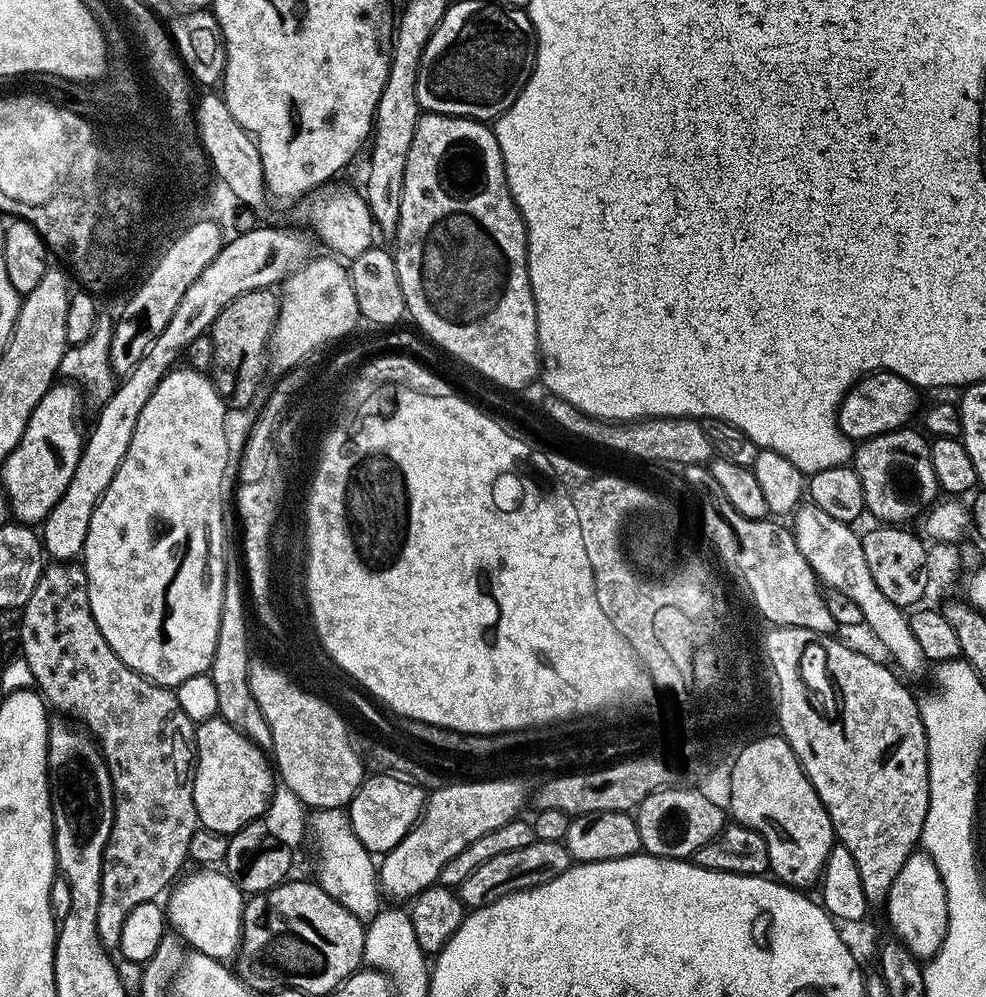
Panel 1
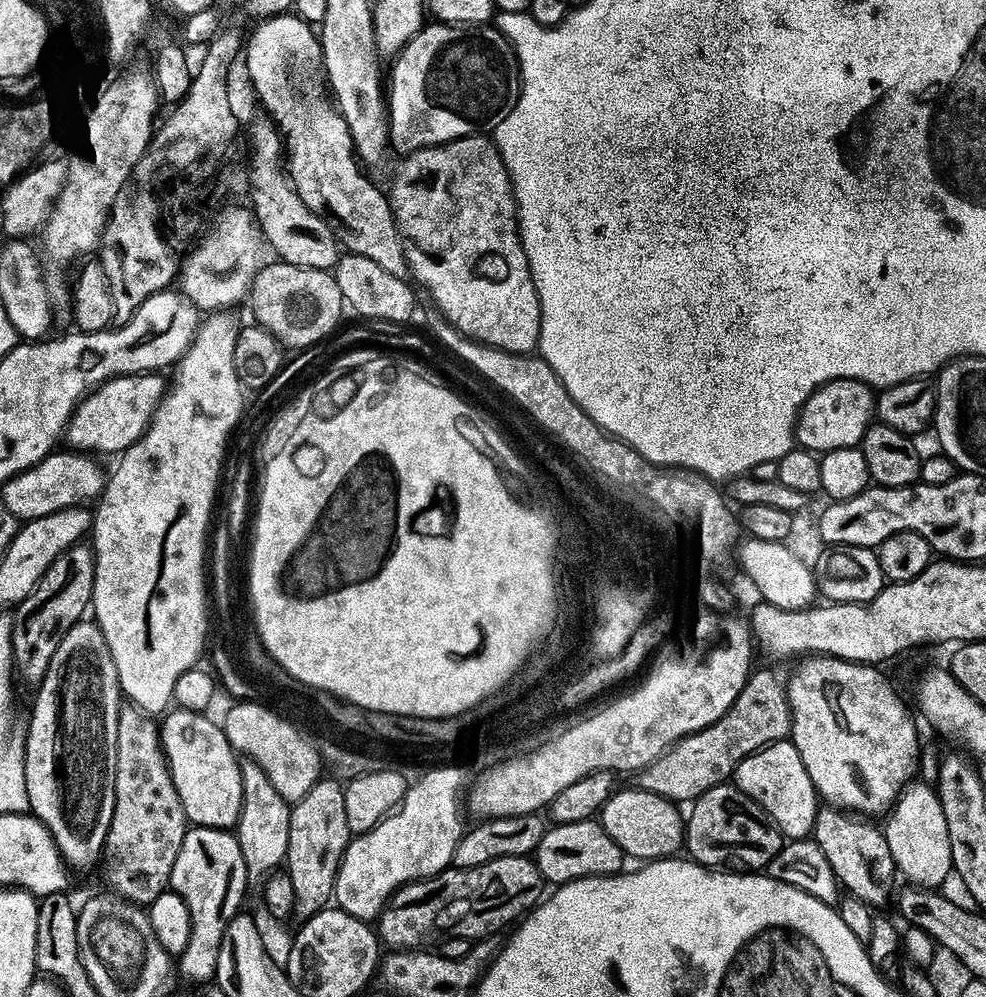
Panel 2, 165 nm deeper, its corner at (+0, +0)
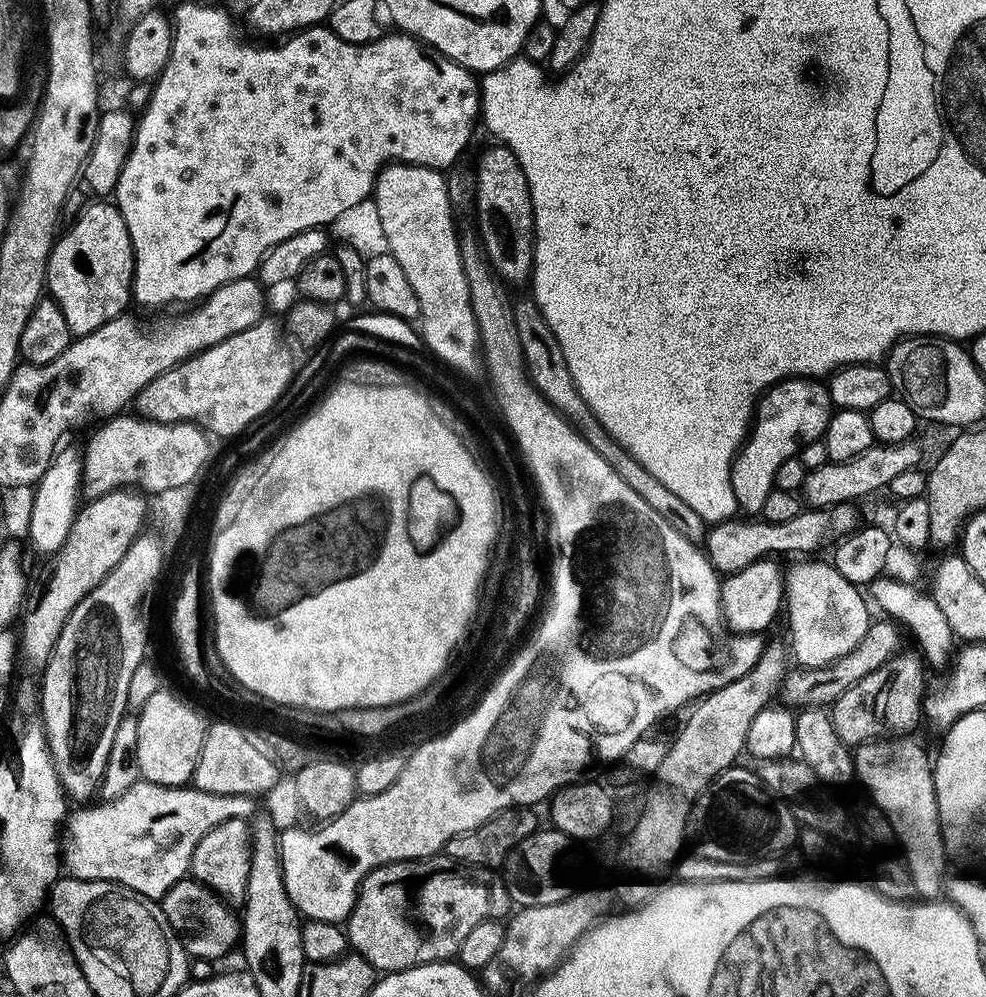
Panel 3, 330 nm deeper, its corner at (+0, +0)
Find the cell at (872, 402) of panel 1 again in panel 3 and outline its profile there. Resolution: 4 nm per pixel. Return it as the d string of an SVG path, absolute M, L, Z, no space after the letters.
M797 378L794 380L783 380L781 384L773 384L772 387L769 388L768 391L760 397L760 402L756 405L756 415L752 421L748 439L744 441L744 446L740 449L736 458L736 463L732 465L732 485L734 486L734 498L736 499L736 507L741 513L745 512L745 514L743 513L745 517L756 518L759 517L761 513L763 513L764 507L766 506L766 498L775 489L776 475L778 474L779 467L782 466L782 462L786 462L787 460L795 460L797 457L799 457L800 453L804 451L806 446L821 443L821 441L824 439L824 435L826 434L826 430L830 426L833 415L834 405L832 399L830 398L830 394L828 393L828 385L827 383L821 382L816 378Z

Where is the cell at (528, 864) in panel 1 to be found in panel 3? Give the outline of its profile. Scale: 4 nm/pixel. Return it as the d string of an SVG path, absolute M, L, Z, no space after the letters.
M444 854L426 860L403 860L374 870L364 879L352 917L346 921L351 951L366 958L380 974L405 972L459 957L462 942L478 926L491 920L503 921L513 911L508 884L500 874L490 868L459 864Z

